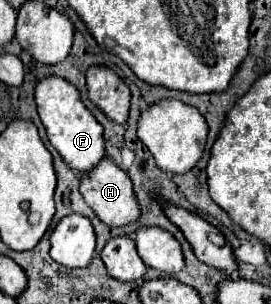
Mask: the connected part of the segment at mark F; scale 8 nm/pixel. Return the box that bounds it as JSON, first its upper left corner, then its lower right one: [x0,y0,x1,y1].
[35,76,105,174]

